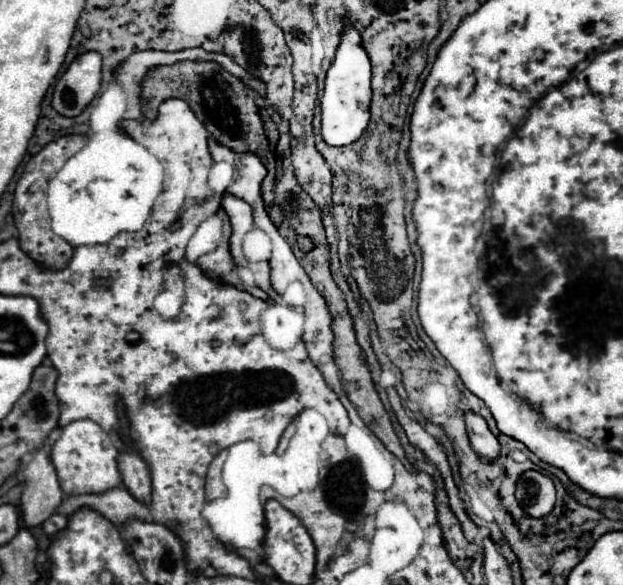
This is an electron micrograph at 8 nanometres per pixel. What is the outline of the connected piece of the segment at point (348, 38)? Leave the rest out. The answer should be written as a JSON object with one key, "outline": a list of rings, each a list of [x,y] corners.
{"outline":[[[347,22],[341,32],[341,42],[335,60],[325,78],[325,90],[321,100],[321,134],[329,146],[345,146],[355,142],[367,128],[371,112],[371,60],[363,48],[359,30]]]}

